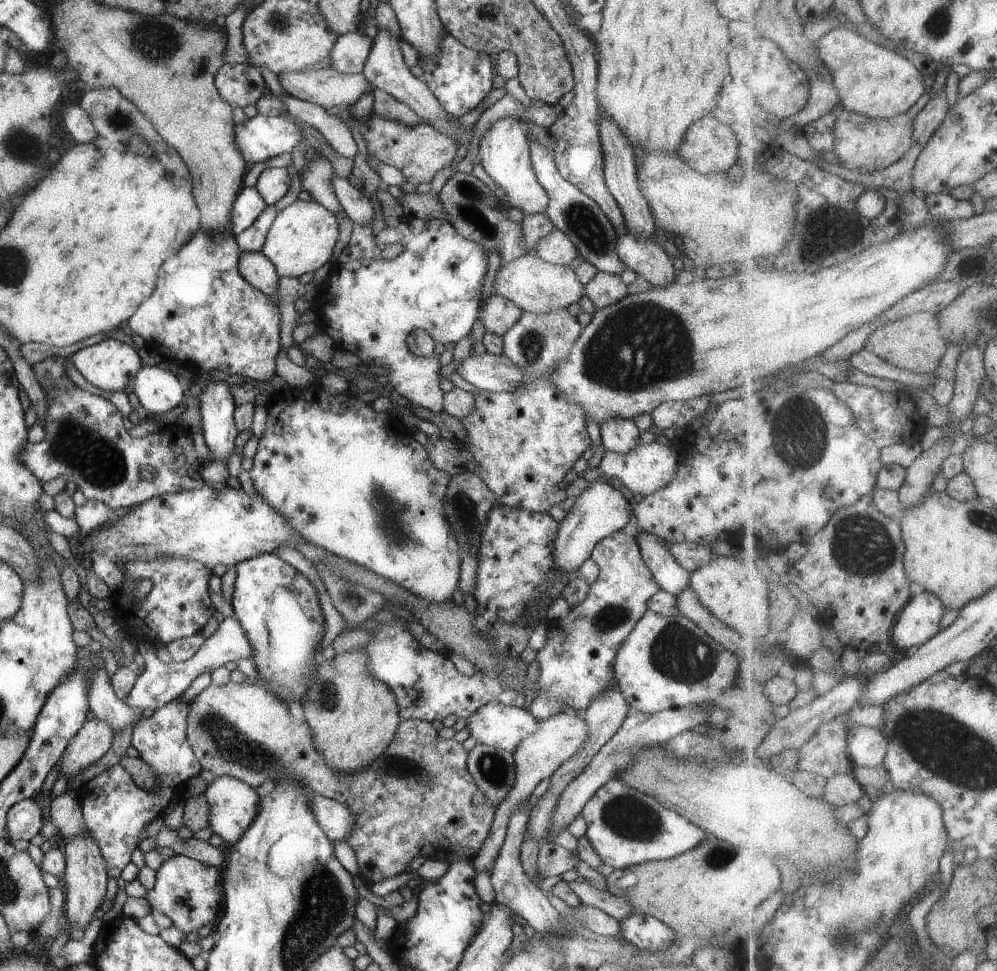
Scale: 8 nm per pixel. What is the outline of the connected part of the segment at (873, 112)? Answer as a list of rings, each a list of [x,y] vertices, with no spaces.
[[[848,27],[836,28],[821,39],[821,58],[830,66],[840,90],[841,105],[873,118],[893,118],[914,108],[924,94],[930,93],[929,78],[904,55],[868,38]]]

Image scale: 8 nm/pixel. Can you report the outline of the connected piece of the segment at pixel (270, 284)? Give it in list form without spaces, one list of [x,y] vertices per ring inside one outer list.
[[[242,252],[239,254],[238,272],[256,290],[274,300],[278,296],[278,272],[274,264],[261,252]]]

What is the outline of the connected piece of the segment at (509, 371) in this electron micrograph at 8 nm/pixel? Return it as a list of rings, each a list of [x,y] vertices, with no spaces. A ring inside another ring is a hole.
[[[468,354],[460,366],[452,365],[452,369],[467,383],[489,392],[513,392],[524,382],[524,372],[504,355]]]

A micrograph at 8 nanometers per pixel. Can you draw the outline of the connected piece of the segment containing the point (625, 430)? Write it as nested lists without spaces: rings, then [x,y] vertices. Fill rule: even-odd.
[[[612,416],[600,422],[600,438],[606,451],[628,454],[642,443],[639,429],[633,420]]]

